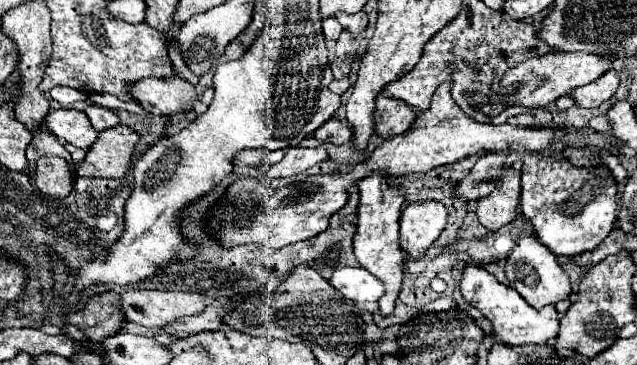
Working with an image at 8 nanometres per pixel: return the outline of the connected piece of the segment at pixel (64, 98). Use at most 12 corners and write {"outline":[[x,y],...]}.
{"outline":[[53,87],[49,91],[61,105],[87,101],[85,93],[73,87]]}

